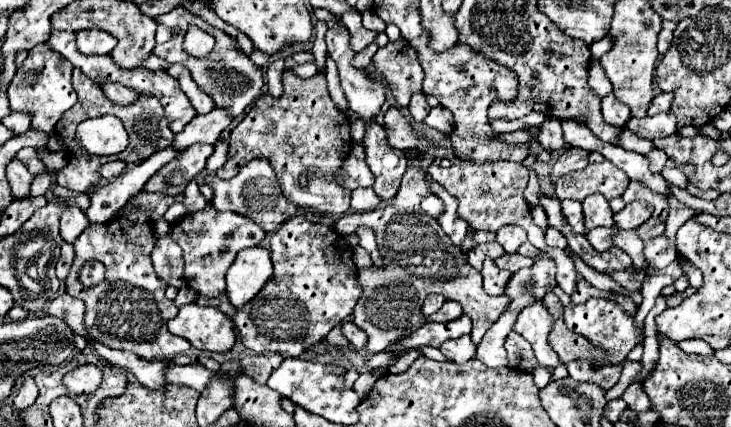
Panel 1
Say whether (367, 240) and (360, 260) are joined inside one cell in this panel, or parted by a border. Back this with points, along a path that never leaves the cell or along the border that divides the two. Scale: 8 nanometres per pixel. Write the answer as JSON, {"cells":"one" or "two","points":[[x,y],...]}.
{"cells":"two","points":[[360,245],[362,246],[362,248],[365,248],[368,251],[368,254],[370,255],[372,262],[375,264],[375,267]]}

